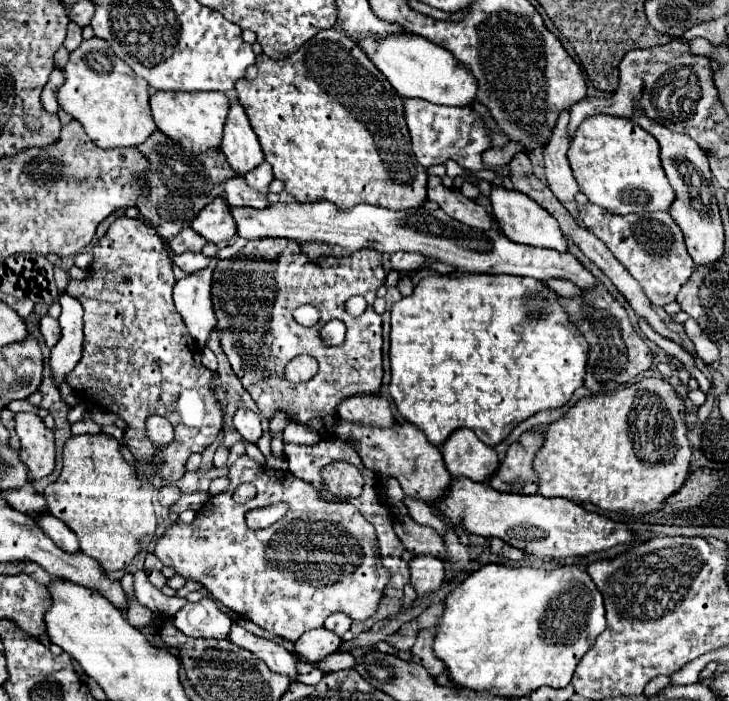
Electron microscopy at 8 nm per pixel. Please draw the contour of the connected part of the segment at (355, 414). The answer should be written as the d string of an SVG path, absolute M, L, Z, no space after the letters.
M351 395L339 403L339 417L345 421L373 425L373 427L391 427L395 423L389 401L379 395Z

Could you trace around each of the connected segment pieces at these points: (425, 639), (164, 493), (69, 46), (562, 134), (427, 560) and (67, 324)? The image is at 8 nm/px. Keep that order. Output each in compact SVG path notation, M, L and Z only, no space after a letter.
M421 631L419 633L417 643L411 649L411 661L423 665L433 677L437 677L437 675L441 675L445 671L445 665L441 663L441 659L437 659L433 655L433 649L431 649L433 637L435 637L435 631Z
M175 485L161 487L159 493L157 493L157 497L159 497L159 503L161 503L163 507L171 507L171 505L181 497L181 489L175 487Z
M69 23L69 31L67 31L67 37L65 37L63 47L65 47L67 51L73 51L75 47L79 47L81 41L83 41L83 37L81 37L81 27L77 27L75 23Z
M571 109L561 111L561 115L559 115L559 119L557 119L557 123L555 123L555 133L551 135L547 147L543 147L543 159L545 159L545 175L547 175L547 183L549 183L549 189L555 193L555 197L557 197L561 203L573 201L575 193L579 191L579 185L575 183L573 171L571 171L569 163L567 163L567 149L569 149L569 139L571 139L571 137L569 137L569 131L567 131L567 127L569 127L569 113L571 113Z
M415 555L409 561L409 581L417 591L417 597L427 597L443 583L443 561L433 555Z
M63 293L59 297L59 303L63 307L59 323L61 323L61 339L51 349L51 371L57 383L57 389L61 393L61 399L67 407L75 407L79 403L79 395L75 395L65 381L67 375L73 371L73 367L81 359L81 345L83 345L83 307L77 299Z

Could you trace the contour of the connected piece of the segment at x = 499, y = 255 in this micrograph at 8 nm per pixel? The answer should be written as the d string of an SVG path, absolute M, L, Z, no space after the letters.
M277 203L267 209L253 207L231 207L231 215L237 223L237 235L245 239L263 239L263 237L287 237L295 239L301 249L311 257L319 259L323 255L349 255L359 249L375 249L379 253L397 253L397 251L417 251L425 257L443 261L457 267L459 271L477 271L477 273L507 273L523 275L533 279L563 277L573 281L577 287L593 287L593 273L583 267L571 253L557 253L553 249L527 247L509 241L497 227L479 231L451 219L441 209L407 209L407 211L389 211L375 205L355 205L349 211L339 211L333 203Z

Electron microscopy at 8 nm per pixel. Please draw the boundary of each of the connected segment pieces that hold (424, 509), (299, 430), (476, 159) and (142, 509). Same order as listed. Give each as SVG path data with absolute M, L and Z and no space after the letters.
M403 495L403 503L409 507L411 517L421 525L431 525L439 535L445 535L445 521L433 513L427 503L419 503L419 499L411 499L409 495Z
M291 421L285 431L283 431L283 441L285 443L299 443L299 445L305 445L305 443L319 443L321 441L321 435L309 427L309 425L301 425L297 421Z
M403 99L403 109L413 153L425 169L431 165L445 165L449 159L471 173L485 169L481 163L481 153L491 147L491 135L485 125L485 117L473 107L441 107L423 99Z
M105 433L71 437L63 449L63 471L43 495L49 513L75 531L81 551L97 559L105 573L127 567L155 537L153 479L131 467L121 455L121 443Z

